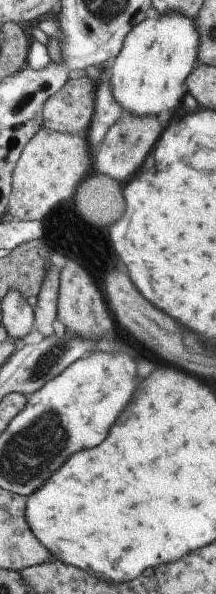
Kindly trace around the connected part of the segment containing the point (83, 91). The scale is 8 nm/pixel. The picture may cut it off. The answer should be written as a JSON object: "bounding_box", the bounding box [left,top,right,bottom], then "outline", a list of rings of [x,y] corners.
{"bounding_box":[44,75,95,134],"outline":[[[74,75],[45,103],[44,126],[62,133],[81,134],[90,128],[95,108],[95,84]]]}

